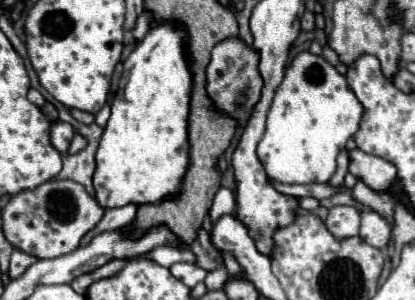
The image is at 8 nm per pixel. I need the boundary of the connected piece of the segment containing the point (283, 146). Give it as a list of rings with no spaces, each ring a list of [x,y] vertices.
[[[309,51],[299,53],[287,67],[275,91],[267,129],[257,145],[257,157],[269,179],[279,183],[327,183],[337,167],[337,153],[357,133],[365,109],[341,75],[323,57]]]

